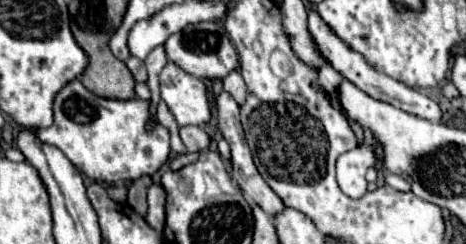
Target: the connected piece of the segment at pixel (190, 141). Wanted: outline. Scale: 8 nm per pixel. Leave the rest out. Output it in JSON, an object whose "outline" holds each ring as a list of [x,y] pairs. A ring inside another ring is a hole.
{"outline":[[[192,125],[180,127],[180,137],[182,137],[186,149],[194,151],[194,153],[208,149],[208,145],[210,145],[210,137],[202,127],[192,127]]]}

